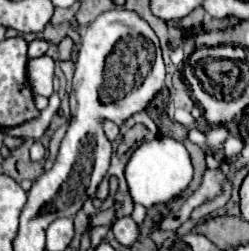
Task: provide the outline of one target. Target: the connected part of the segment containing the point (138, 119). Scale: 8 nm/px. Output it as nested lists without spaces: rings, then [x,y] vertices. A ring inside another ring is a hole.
[[[140,111],[140,113],[136,113],[136,115],[132,115],[120,129],[122,129],[122,133],[120,133],[120,137],[124,135],[124,129],[130,129],[134,123],[144,123],[148,129],[152,129],[152,139],[158,135],[158,127],[156,127],[156,123],[148,117],[148,113],[146,111]]]

